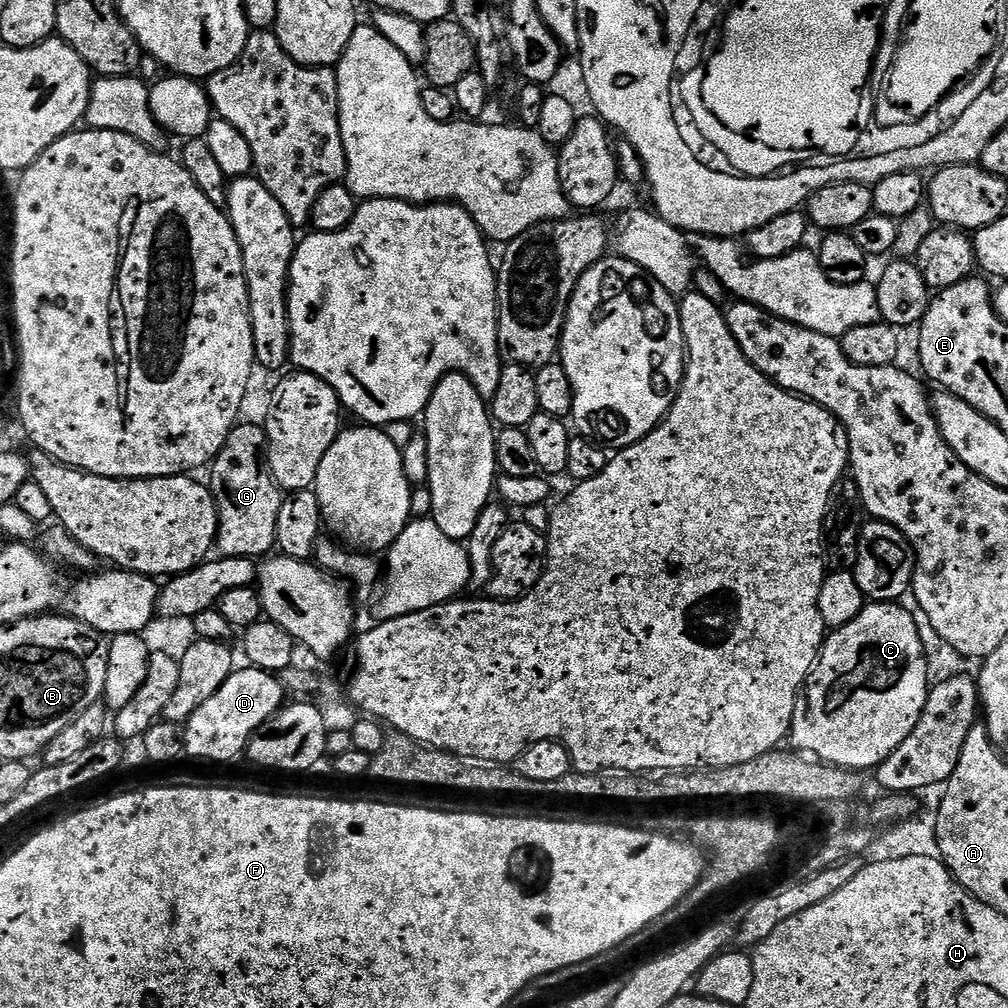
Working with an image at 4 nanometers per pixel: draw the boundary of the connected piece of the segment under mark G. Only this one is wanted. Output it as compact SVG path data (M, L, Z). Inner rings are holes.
M237 423L232 429L232 433L226 438L224 449L216 455L216 459L210 465L210 487L220 519L215 547L218 552L220 550L221 557L264 558L276 548L278 510L282 506L284 496L276 485L276 479L268 470L268 436L264 432L263 423L244 423Z

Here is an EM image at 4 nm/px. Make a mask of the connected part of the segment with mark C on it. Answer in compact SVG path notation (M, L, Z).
M868 602L863 610L846 626L837 628L827 633L824 646L820 650L820 658L808 678L808 683L802 689L802 698L797 700L790 740L801 753L815 758L825 764L837 764L839 768L855 768L857 770L875 769L885 758L902 743L909 734L918 726L922 710L928 701L930 679L928 680L928 656L924 653L924 640L920 637L920 628L916 620L903 608L900 602Z

